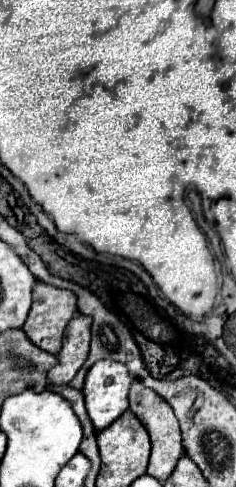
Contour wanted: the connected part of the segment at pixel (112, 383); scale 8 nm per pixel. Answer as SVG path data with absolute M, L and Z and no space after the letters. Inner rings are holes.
M98 360L86 374L86 410L96 430L104 430L128 410L132 376L122 362Z

